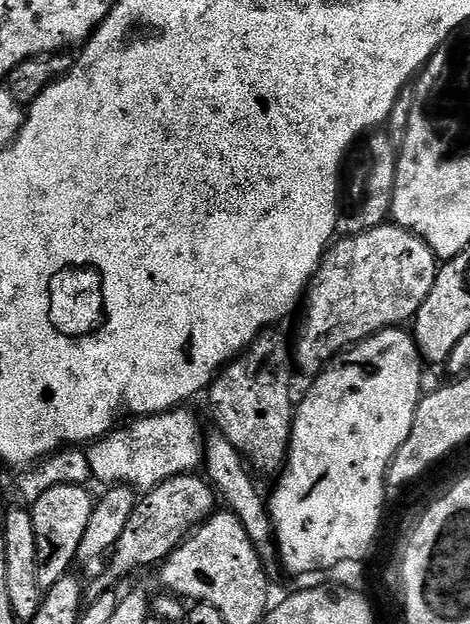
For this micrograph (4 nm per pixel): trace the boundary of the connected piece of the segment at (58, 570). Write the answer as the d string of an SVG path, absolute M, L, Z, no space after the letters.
M81 483L58 485L40 495L30 509L32 527L36 527L36 555L38 556L38 574L40 587L47 591L60 578L71 572L70 564L78 561L80 539L88 528L88 519L96 504L95 494L90 494Z

